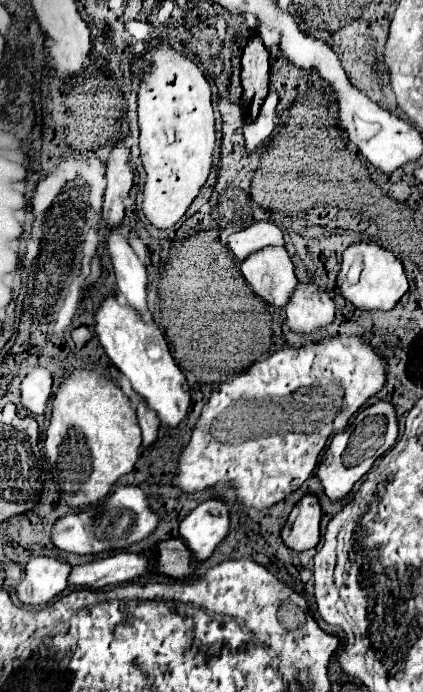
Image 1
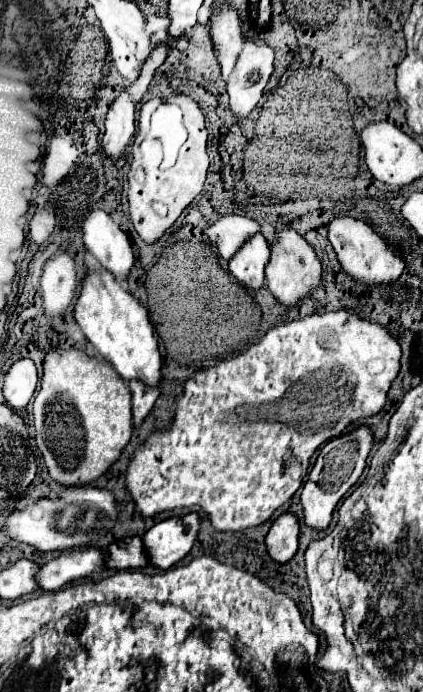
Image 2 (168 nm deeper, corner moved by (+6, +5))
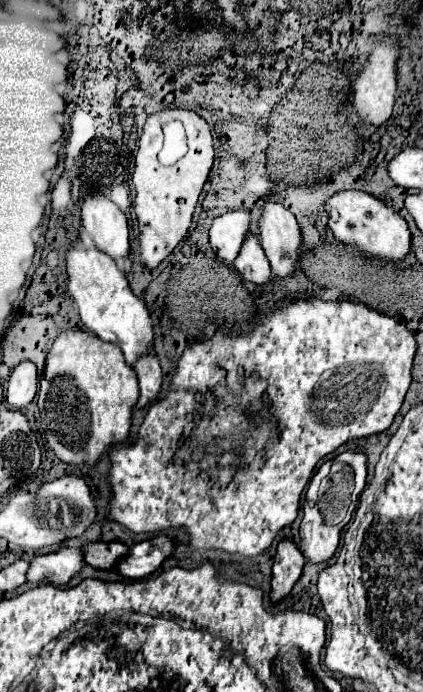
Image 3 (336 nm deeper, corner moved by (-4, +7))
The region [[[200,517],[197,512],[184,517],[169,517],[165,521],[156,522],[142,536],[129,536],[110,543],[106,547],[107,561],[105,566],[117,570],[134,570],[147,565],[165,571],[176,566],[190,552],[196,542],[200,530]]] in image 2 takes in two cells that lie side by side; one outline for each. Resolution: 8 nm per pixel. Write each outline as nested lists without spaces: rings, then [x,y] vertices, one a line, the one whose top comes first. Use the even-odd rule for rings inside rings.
[[[197,512],[156,522],[142,534],[148,565],[165,571],[176,566],[190,552],[200,530]]]
[[[129,536],[120,541],[110,543],[110,545],[106,547],[106,554],[108,557],[107,561],[105,561],[105,566],[111,569],[134,570],[145,568],[148,565],[148,554],[145,554],[142,536]]]

